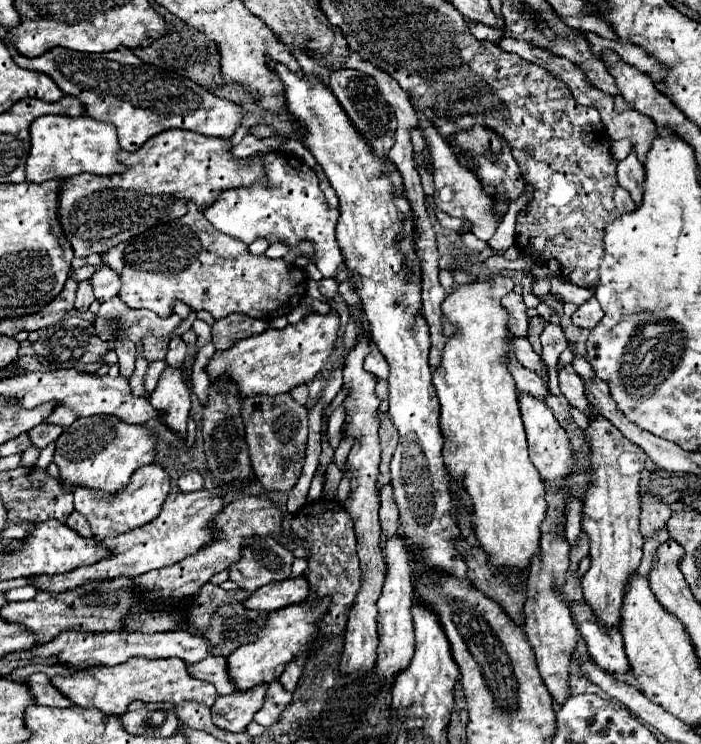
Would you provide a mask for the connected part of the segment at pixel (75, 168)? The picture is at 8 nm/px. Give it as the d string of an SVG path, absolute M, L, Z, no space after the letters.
M42 115L30 125L30 139L32 147L26 163L26 177L32 183L74 177L78 173L118 175L126 171L126 165L118 161L118 153L122 151L122 147L112 123L102 123L92 117Z

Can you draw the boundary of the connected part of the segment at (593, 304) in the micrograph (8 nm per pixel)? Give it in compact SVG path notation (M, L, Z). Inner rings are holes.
M590 297L586 303L582 303L582 307L576 309L576 313L572 315L574 325L584 327L584 329L594 329L598 325L598 321L604 317L598 299Z

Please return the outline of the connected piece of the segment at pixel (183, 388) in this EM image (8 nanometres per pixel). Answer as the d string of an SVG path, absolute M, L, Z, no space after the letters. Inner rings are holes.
M166 365L162 377L158 379L156 389L150 393L150 403L154 409L164 411L164 423L186 437L186 421L190 411L190 391L186 381L182 379L182 367L174 369Z

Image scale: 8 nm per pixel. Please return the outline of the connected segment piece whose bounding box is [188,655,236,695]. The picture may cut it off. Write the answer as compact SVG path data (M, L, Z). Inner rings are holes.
M206 657L204 661L198 661L198 663L190 663L188 665L188 671L192 677L196 679L202 679L202 681L210 681L218 695L228 695L228 693L234 693L236 691L236 685L234 681L230 681L230 675L228 675L228 669L226 669L226 659L224 657Z

